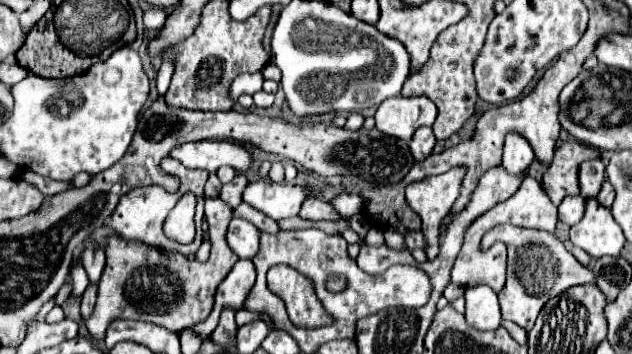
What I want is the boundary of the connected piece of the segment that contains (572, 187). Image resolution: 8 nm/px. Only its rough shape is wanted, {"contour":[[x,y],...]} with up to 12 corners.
{"contour":[[576,139],[564,141],[542,187],[554,205],[580,195],[578,169],[600,157]]}

